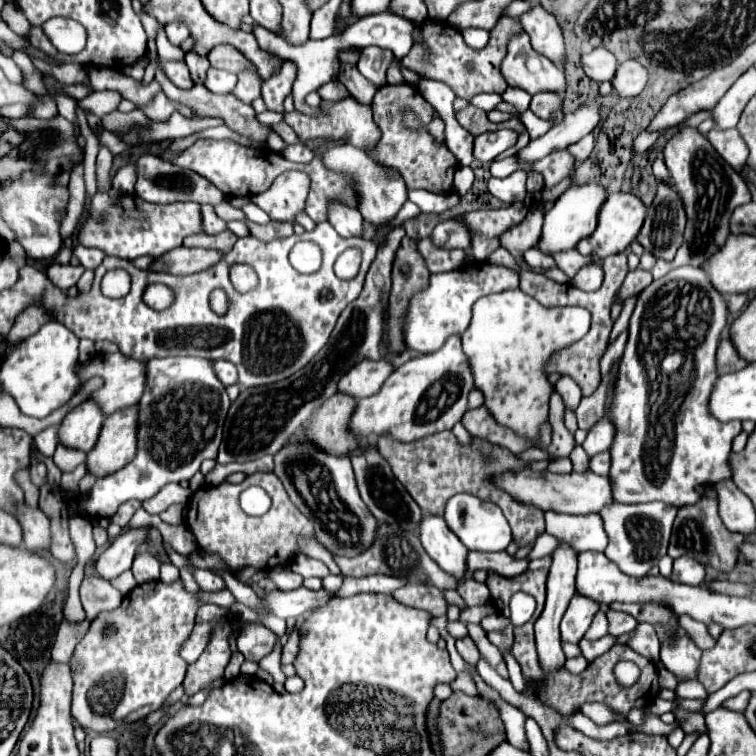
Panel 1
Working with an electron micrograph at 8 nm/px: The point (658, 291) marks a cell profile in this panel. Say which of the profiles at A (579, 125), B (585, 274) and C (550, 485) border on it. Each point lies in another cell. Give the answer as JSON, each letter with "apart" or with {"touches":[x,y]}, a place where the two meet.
{"A":"apart","B":"apart","C":{"touches":[612,487]}}

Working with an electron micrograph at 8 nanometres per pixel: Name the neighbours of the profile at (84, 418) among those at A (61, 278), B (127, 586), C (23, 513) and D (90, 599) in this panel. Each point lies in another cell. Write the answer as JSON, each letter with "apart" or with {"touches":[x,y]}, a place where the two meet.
{"A":"apart","B":"apart","C":"apart","D":"apart"}

